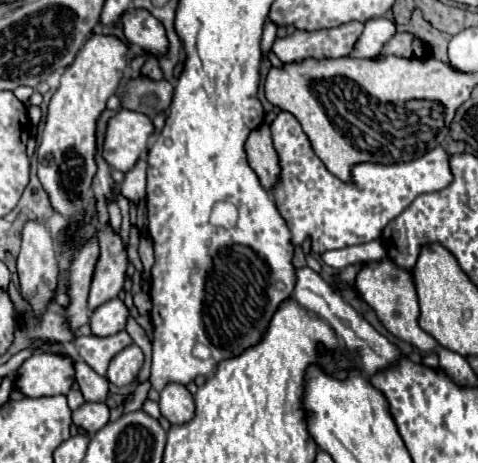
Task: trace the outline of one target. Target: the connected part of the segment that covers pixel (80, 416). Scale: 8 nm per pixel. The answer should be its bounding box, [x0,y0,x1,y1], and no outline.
[73,402,109,434]

